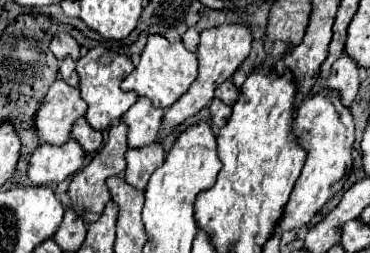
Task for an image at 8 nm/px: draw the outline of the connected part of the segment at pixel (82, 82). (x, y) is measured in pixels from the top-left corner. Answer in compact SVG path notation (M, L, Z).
M93 47L87 51L87 55L83 55L77 61L77 73L79 73L79 91L83 101L89 105L85 119L91 127L95 127L97 131L103 131L105 127L109 127L109 123L113 119L119 119L139 97L133 91L123 91L119 85L121 81L133 71L133 63L129 57L125 55L117 55L105 47Z

